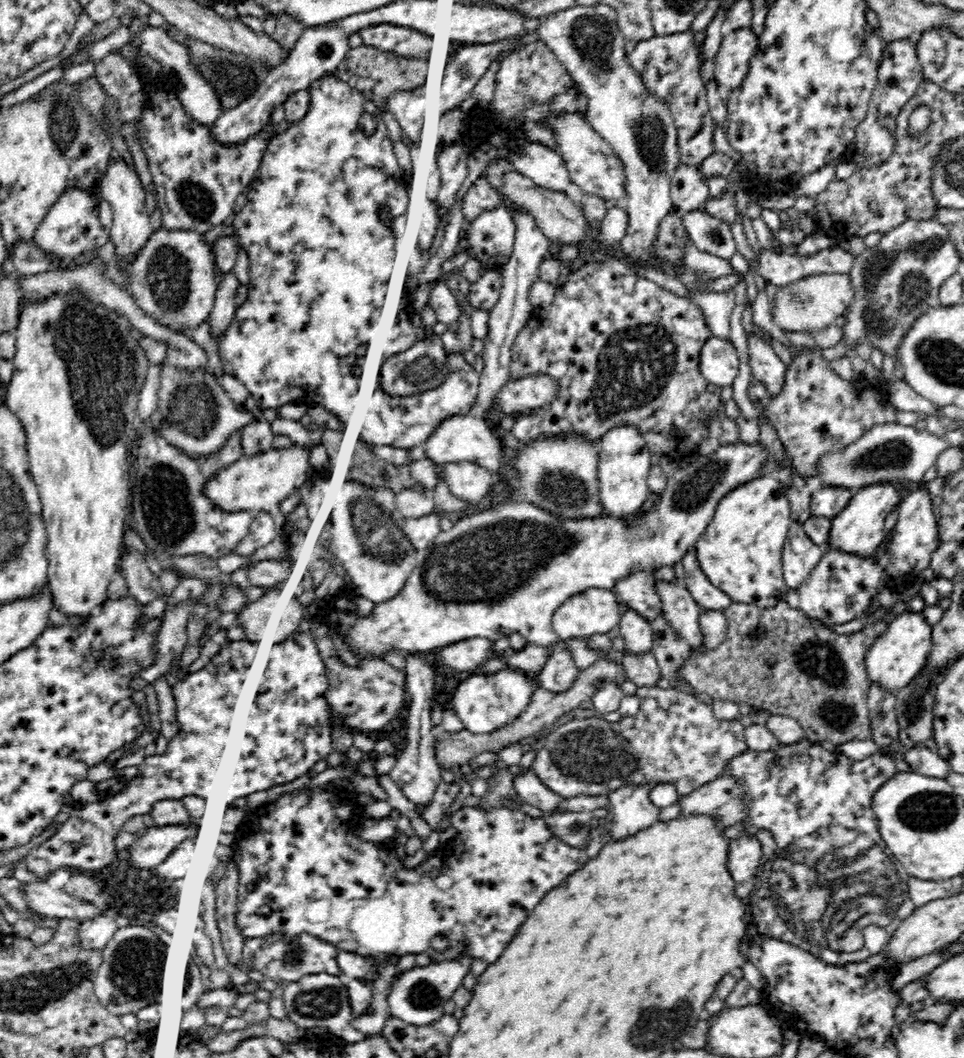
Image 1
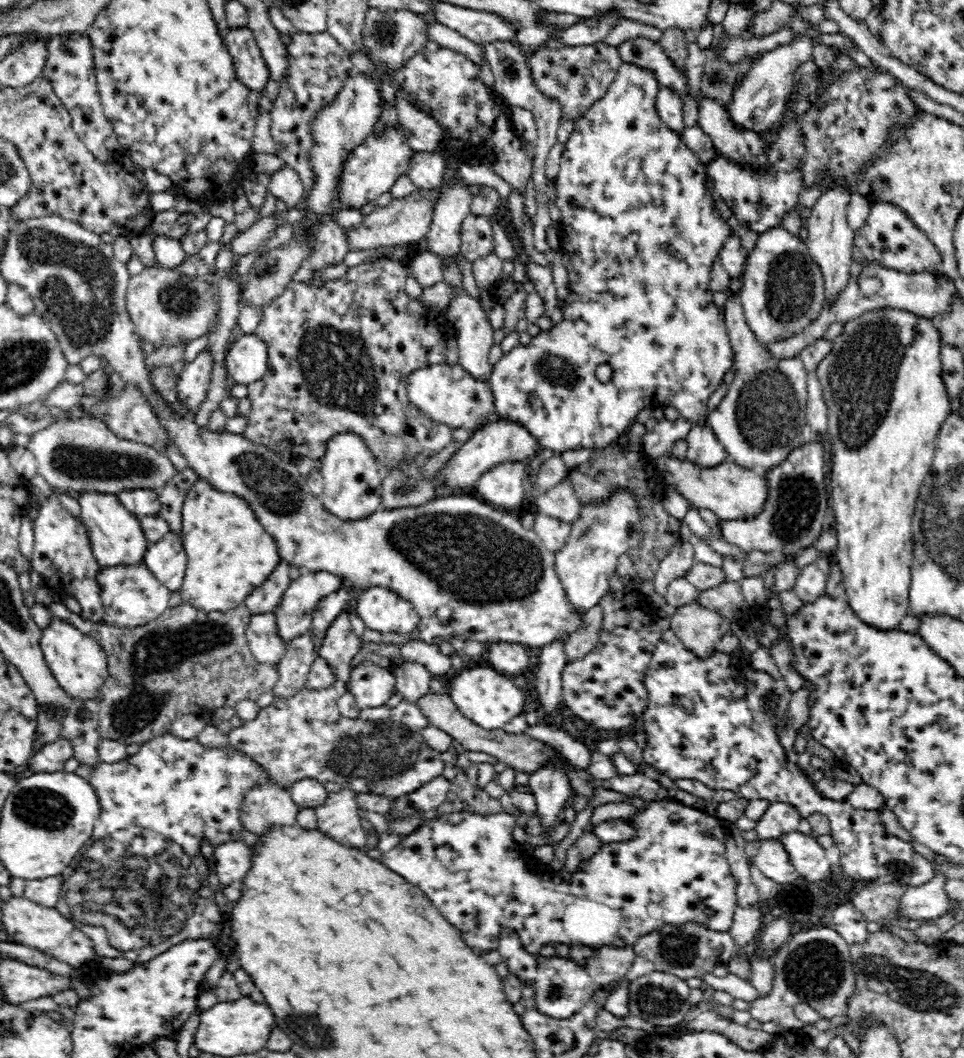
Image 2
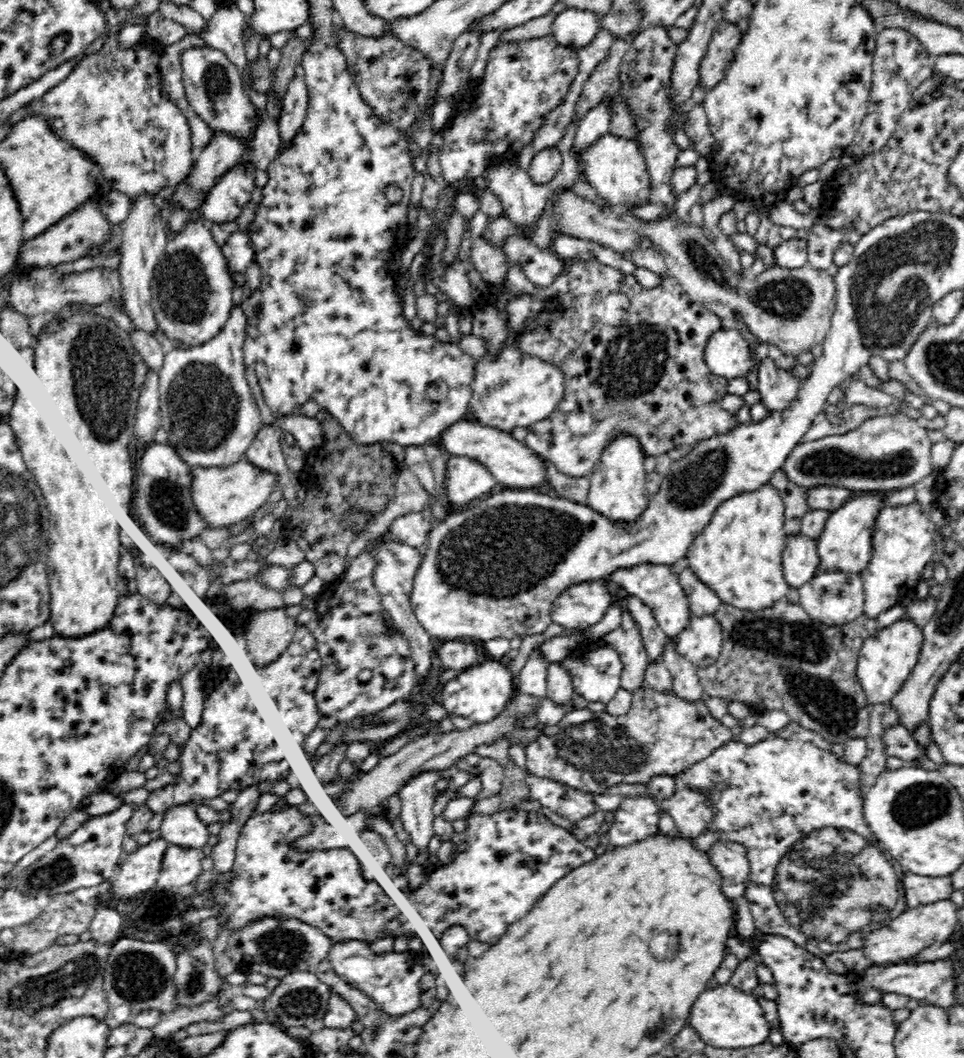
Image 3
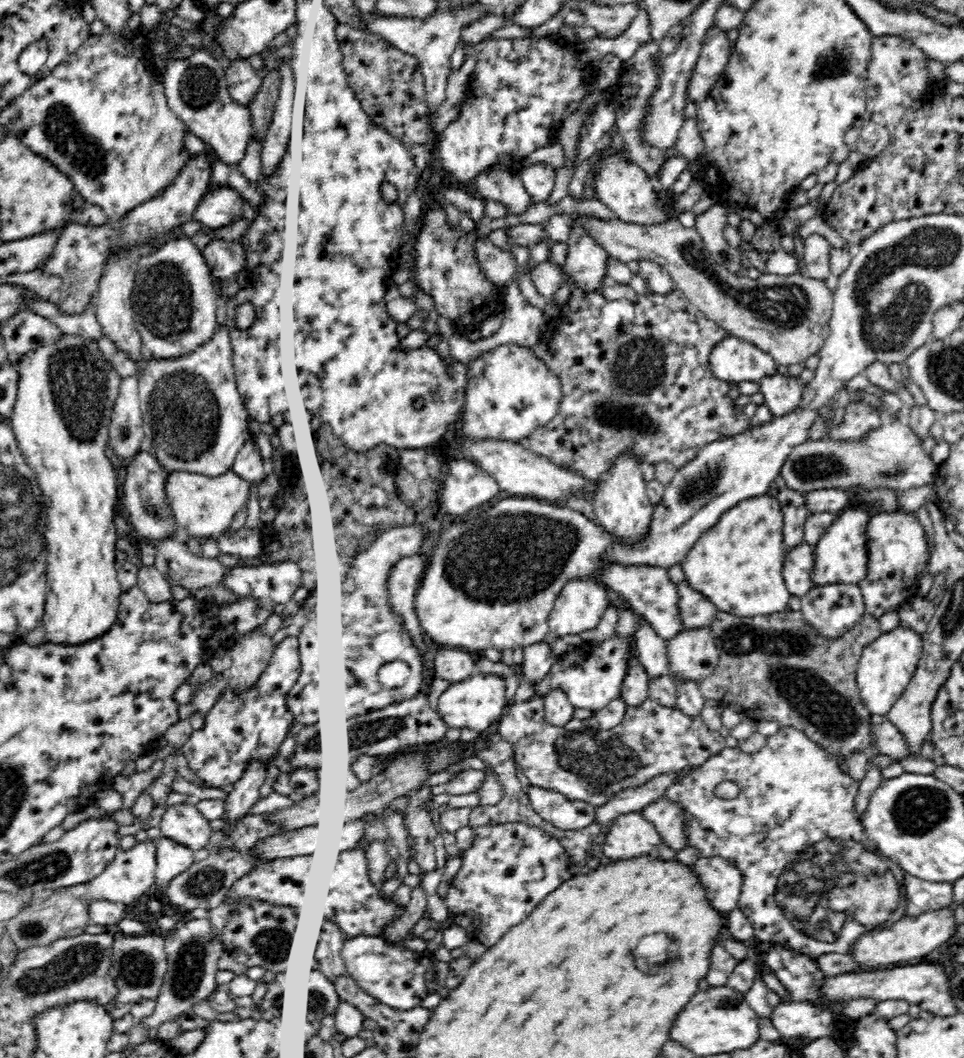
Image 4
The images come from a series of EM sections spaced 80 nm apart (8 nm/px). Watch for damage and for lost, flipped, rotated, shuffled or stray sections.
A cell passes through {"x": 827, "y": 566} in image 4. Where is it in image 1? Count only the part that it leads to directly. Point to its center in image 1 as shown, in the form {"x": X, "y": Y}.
{"x": 858, "y": 528}

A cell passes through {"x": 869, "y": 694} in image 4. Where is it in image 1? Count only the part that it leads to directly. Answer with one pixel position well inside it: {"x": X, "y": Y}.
{"x": 894, "y": 660}

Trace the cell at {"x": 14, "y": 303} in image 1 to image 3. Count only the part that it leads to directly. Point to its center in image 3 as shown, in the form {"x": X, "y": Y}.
{"x": 16, "y": 333}

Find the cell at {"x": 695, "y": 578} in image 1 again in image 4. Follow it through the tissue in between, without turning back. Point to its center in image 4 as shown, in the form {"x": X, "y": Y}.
{"x": 696, "y": 612}

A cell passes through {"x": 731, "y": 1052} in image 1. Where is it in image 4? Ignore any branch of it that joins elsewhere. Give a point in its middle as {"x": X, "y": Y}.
{"x": 716, "y": 1020}

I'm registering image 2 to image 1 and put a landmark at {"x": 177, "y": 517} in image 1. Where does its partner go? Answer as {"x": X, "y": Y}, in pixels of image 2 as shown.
{"x": 779, "y": 519}

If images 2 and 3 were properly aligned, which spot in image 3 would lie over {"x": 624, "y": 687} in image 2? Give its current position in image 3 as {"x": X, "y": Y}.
{"x": 348, "y": 681}

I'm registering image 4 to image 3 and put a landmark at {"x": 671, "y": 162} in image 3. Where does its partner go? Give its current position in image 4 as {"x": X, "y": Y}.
{"x": 669, "y": 169}

